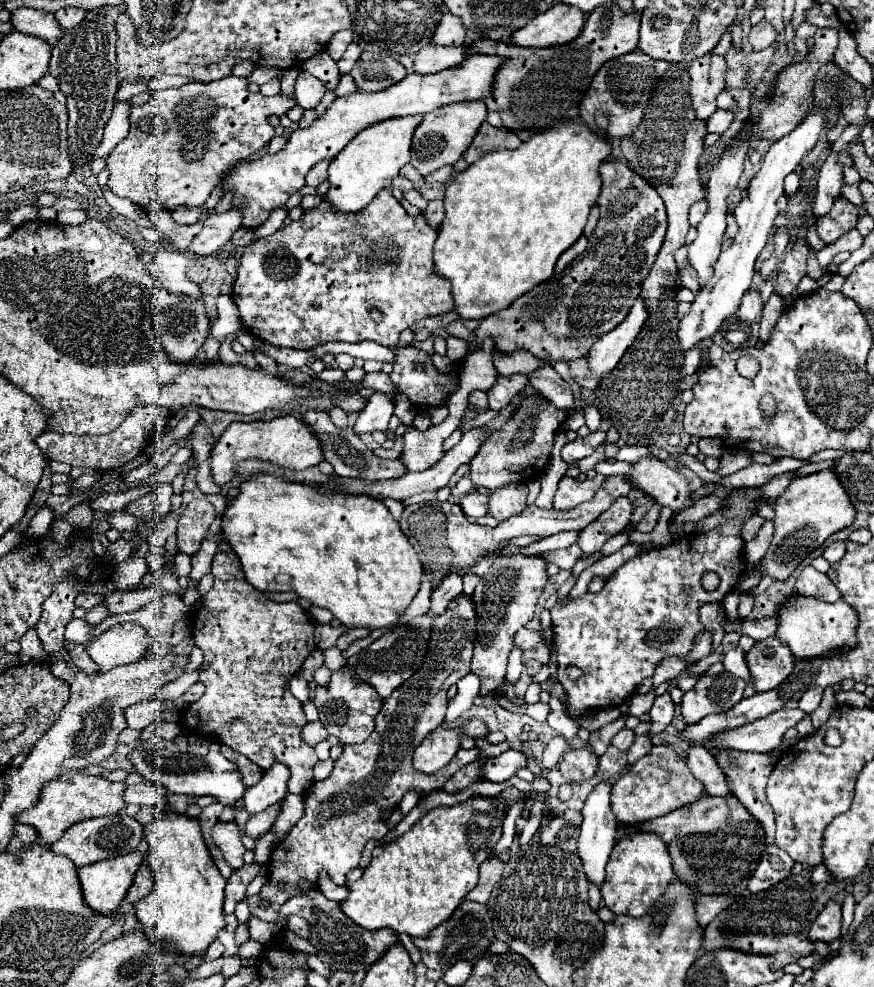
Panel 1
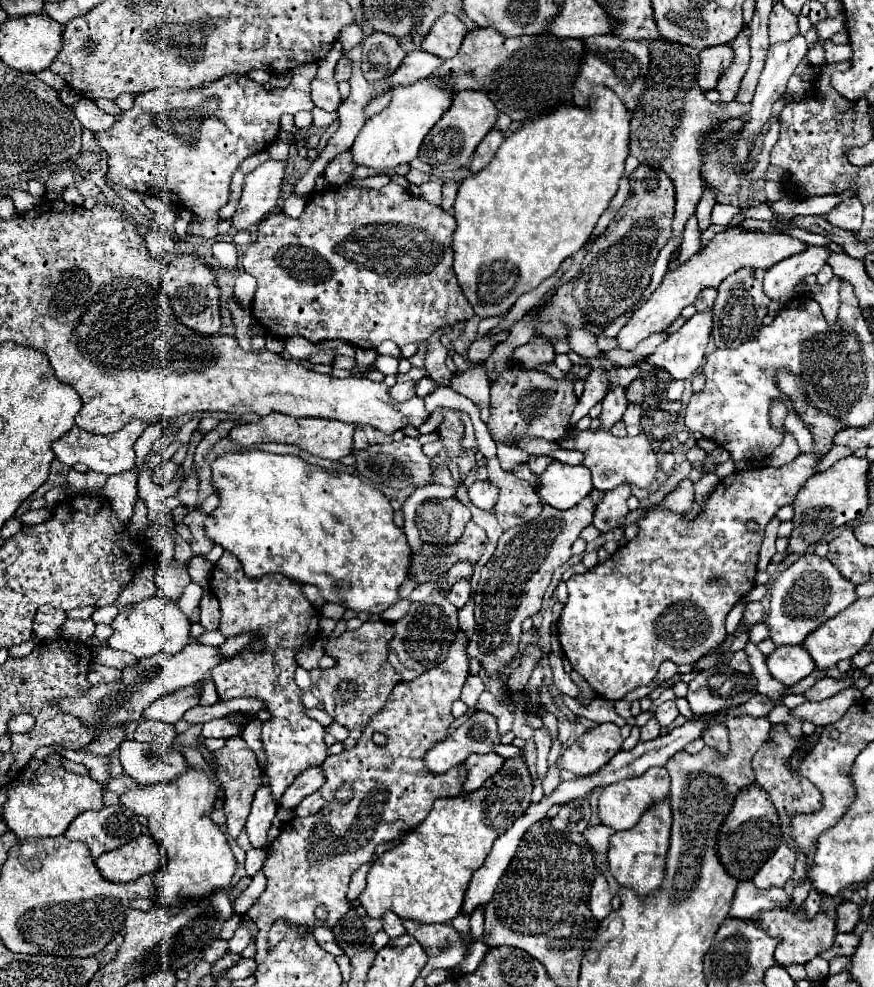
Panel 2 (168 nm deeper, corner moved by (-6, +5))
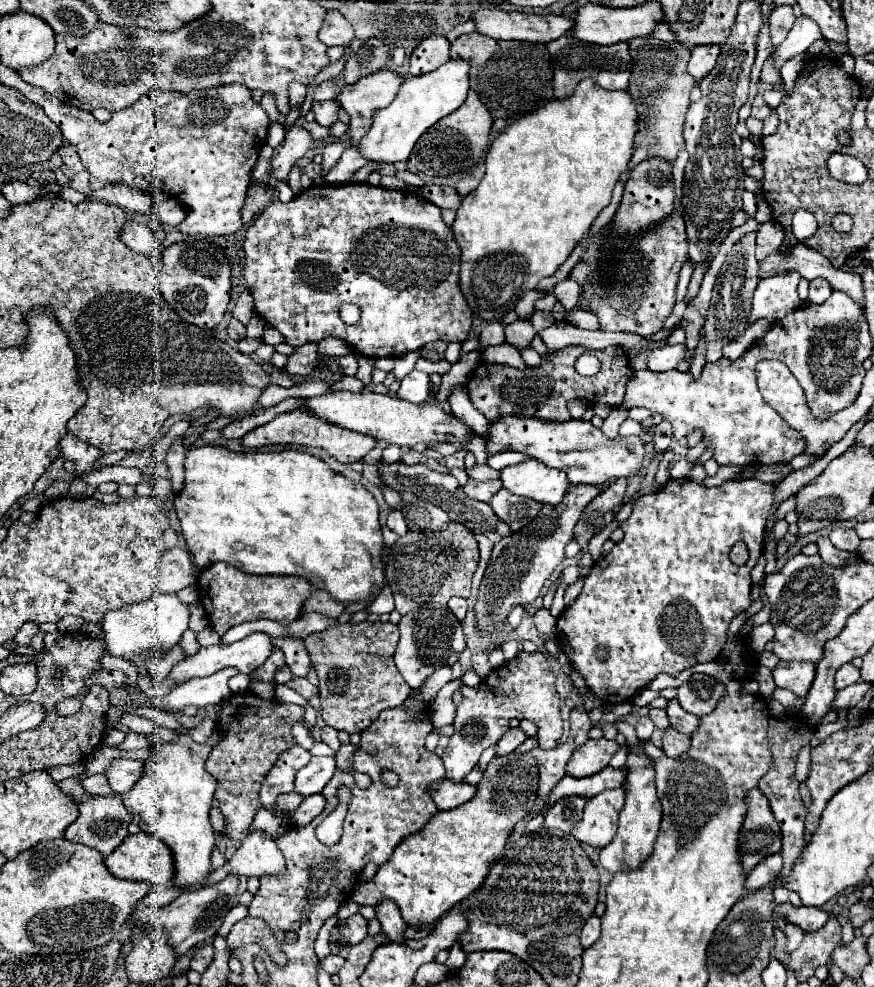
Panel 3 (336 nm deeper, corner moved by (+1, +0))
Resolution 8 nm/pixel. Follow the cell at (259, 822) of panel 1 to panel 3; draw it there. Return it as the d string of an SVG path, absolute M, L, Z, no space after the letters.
M312 757L310 763L304 765L300 773L296 773L294 791L302 797L320 793L326 787L326 783L332 779L334 769L336 769L334 757Z

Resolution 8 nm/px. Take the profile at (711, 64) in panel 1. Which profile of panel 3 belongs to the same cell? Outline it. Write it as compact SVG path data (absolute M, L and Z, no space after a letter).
M700 45L692 49L692 57L688 63L688 73L694 77L696 83L700 83L716 65L716 59L720 55L718 45Z

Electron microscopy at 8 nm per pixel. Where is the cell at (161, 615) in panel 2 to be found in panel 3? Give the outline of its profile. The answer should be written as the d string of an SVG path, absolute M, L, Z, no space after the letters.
M154 593L142 603L132 603L124 605L122 609L108 611L102 621L102 631L104 631L104 643L110 655L122 657L128 661L134 661L142 665L148 655L156 649L172 649L174 645L180 643L182 633L188 629L188 605L178 601L174 593Z

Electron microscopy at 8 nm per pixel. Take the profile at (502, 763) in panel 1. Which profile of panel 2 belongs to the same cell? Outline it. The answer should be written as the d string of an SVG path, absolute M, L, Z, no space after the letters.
M483 754L483 756L469 756L465 760L465 766L467 766L467 778L463 782L463 792L473 792L473 790L479 790L485 780L489 776L493 776L501 766L503 766L503 760L501 756L497 754Z

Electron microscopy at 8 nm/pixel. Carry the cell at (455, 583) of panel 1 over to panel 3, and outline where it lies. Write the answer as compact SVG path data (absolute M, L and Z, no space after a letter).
M452 597L450 601L448 601L448 607L450 607L450 611L456 615L456 619L464 619L464 615L466 615L466 599L462 599L462 597Z

